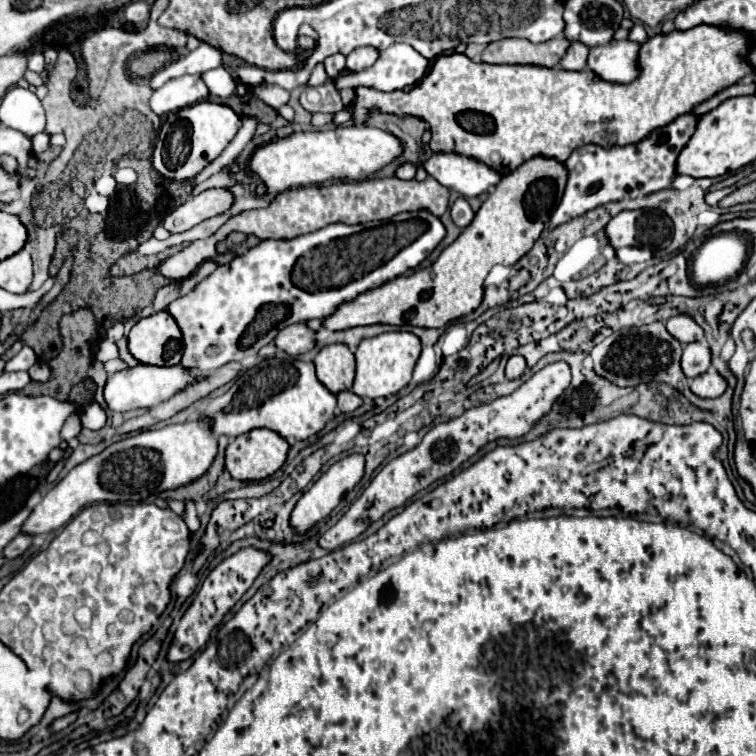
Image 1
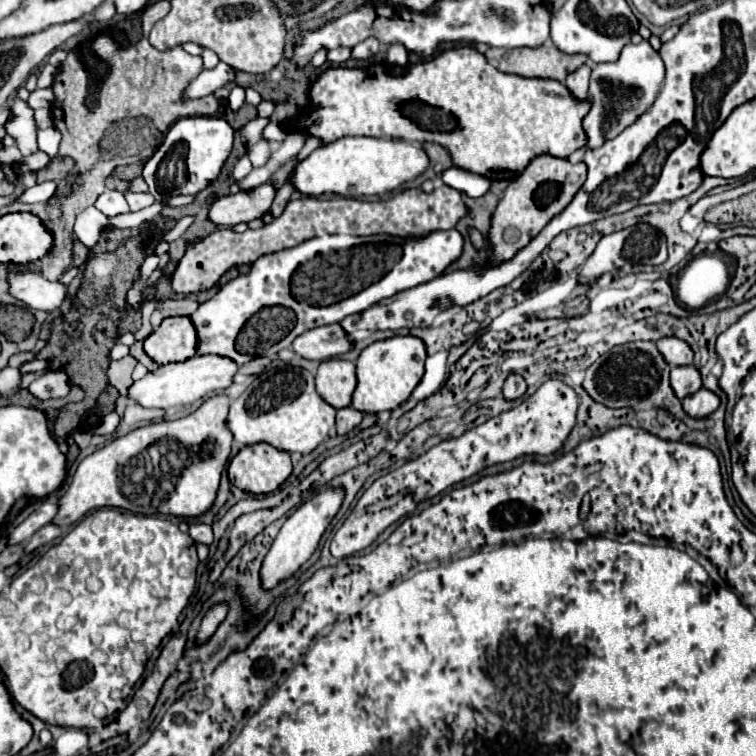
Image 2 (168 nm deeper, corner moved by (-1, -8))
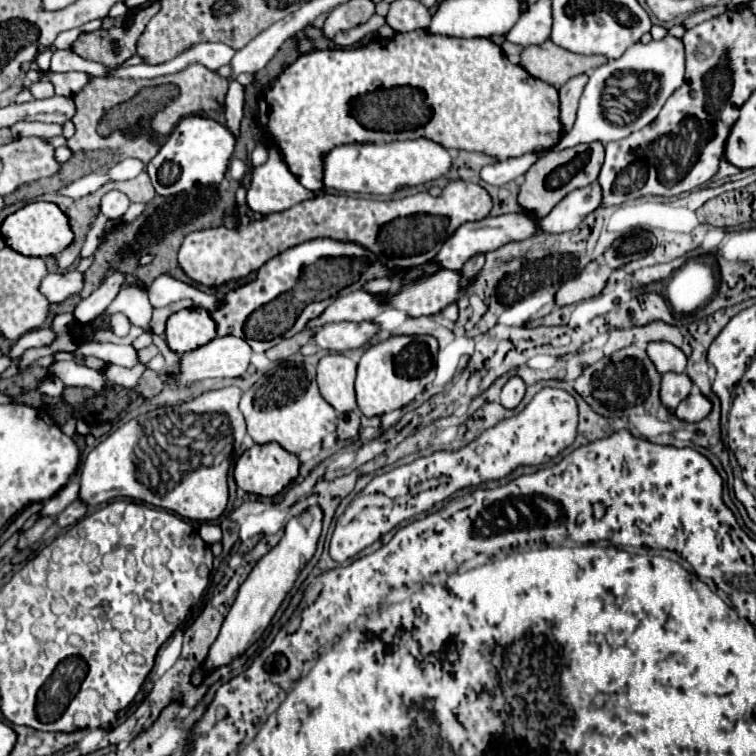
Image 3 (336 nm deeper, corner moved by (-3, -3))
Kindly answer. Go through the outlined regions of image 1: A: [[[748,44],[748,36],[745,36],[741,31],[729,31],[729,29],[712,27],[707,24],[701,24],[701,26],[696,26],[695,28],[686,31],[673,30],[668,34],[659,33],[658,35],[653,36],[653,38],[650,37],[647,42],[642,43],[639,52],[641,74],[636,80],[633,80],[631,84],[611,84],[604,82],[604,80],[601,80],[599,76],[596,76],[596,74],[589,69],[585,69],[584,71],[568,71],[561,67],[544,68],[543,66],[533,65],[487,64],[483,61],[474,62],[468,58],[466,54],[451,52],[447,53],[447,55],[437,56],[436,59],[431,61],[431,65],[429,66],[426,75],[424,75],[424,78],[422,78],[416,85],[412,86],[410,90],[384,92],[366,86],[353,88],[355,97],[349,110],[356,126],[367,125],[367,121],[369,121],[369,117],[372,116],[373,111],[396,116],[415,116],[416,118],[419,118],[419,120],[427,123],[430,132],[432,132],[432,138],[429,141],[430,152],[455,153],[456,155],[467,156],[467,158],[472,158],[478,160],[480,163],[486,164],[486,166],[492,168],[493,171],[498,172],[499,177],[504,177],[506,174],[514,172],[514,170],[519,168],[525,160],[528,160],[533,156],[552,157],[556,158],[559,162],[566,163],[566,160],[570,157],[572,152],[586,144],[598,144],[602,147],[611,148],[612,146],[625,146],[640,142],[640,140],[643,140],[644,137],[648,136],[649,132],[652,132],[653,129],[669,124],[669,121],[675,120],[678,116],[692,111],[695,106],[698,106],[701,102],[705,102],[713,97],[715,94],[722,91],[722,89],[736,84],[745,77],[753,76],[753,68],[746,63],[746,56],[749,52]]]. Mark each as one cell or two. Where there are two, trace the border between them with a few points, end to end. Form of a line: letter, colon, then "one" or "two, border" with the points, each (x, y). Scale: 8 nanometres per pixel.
A: one

